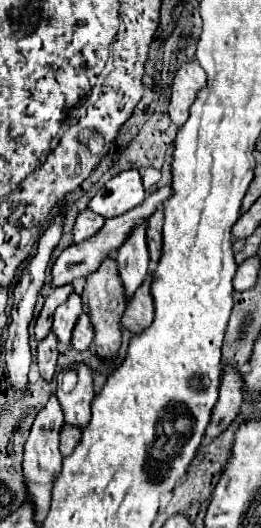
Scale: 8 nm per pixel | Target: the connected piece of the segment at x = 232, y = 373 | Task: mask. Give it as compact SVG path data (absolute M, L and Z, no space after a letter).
M226 367L222 375L222 385L220 385L220 397L212 409L212 421L206 429L206 437L214 439L232 425L232 421L240 415L242 399L244 399L242 375L236 373L236 369Z

